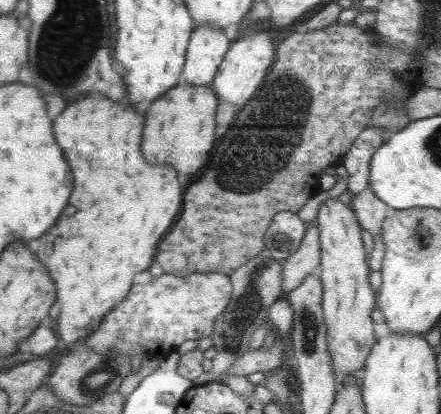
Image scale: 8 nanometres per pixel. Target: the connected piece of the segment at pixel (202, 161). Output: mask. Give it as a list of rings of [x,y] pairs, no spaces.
[[[178,83],[176,87],[162,93],[144,115],[146,123],[142,132],[142,153],[146,155],[146,161],[152,165],[170,165],[178,177],[196,177],[206,165],[214,143],[219,102],[208,84]]]

